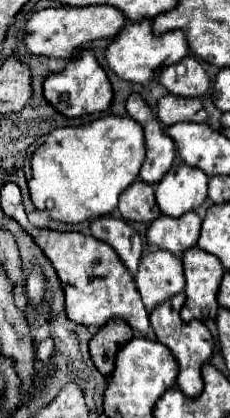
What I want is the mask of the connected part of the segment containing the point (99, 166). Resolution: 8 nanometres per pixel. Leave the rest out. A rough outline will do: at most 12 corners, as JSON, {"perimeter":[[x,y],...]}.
{"perimeter":[[107,115],[27,149],[31,201],[55,221],[109,215],[145,159]]}

